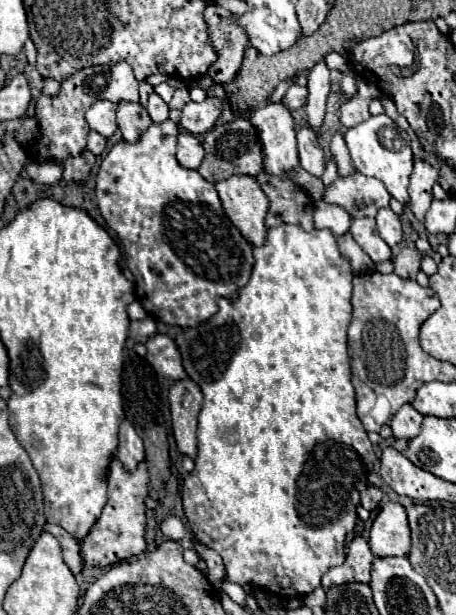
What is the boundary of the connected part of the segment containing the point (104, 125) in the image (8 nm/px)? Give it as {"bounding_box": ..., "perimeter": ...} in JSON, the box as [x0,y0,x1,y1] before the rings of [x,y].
{"bounding_box":[85,101,117,137],"perimeter":[[[97,101],[87,113],[85,119],[89,127],[103,137],[111,137],[117,131],[117,105],[111,101]]]}

